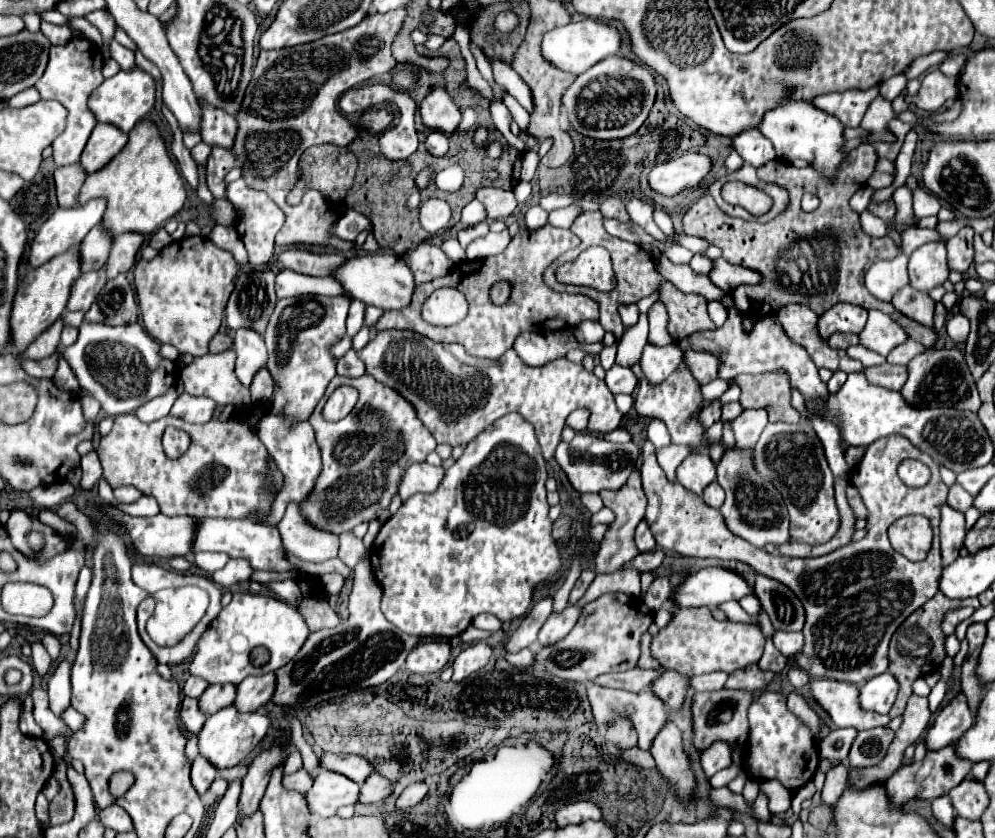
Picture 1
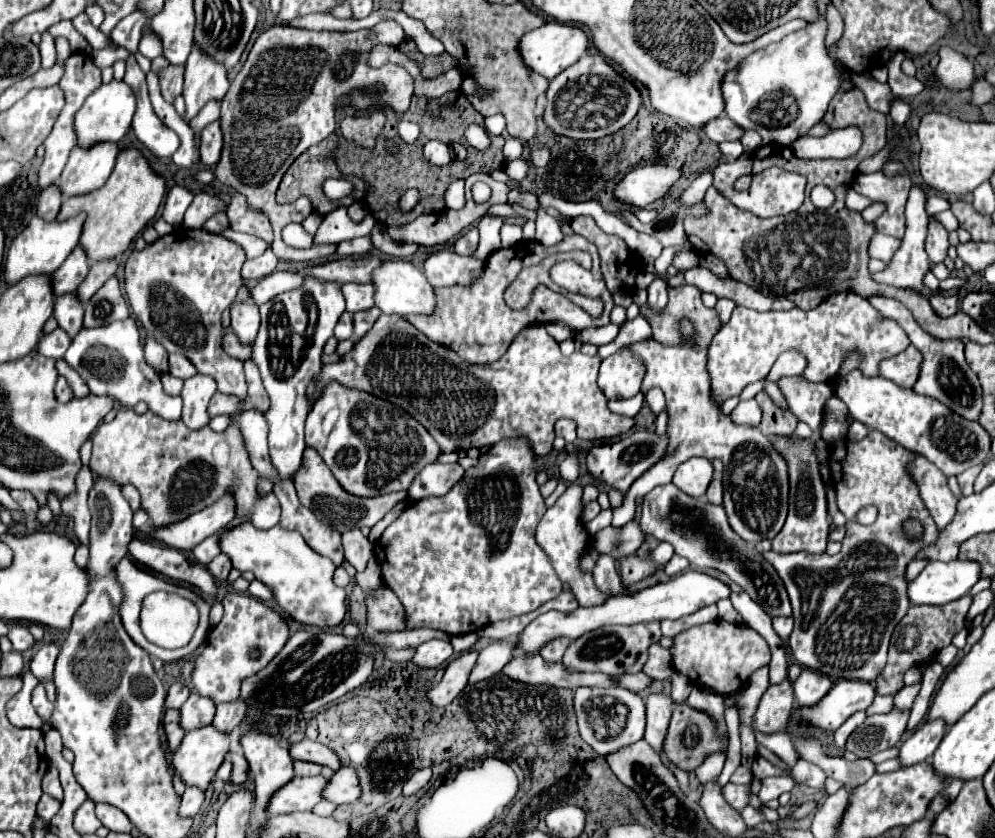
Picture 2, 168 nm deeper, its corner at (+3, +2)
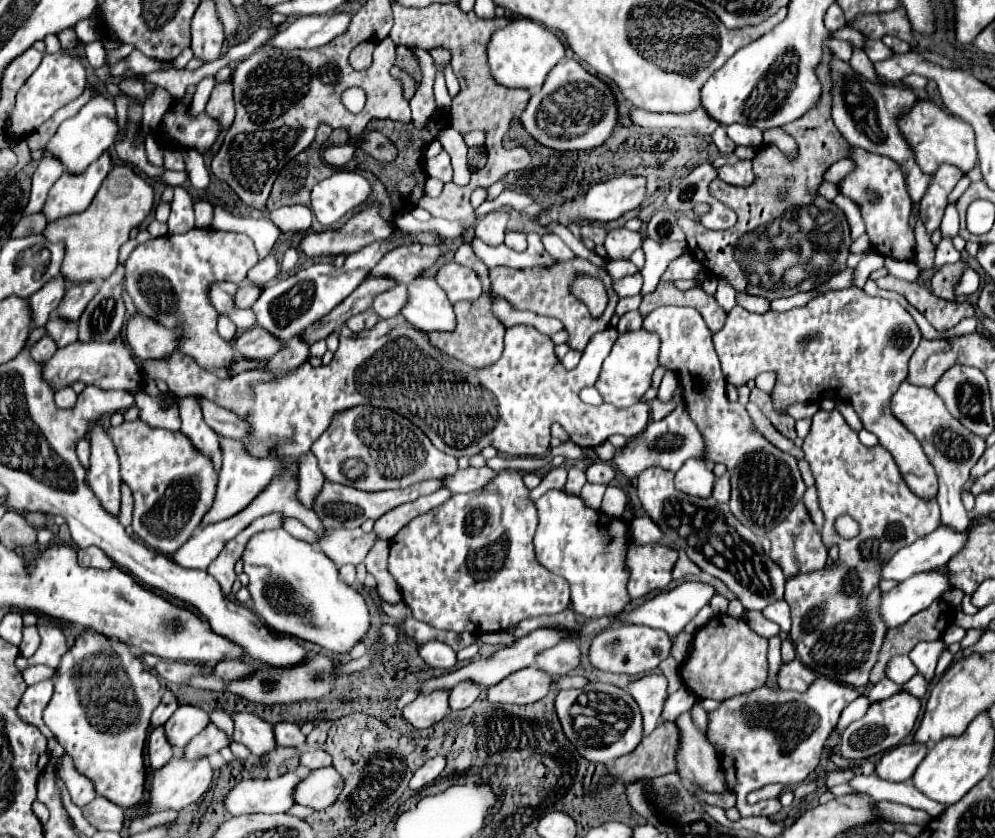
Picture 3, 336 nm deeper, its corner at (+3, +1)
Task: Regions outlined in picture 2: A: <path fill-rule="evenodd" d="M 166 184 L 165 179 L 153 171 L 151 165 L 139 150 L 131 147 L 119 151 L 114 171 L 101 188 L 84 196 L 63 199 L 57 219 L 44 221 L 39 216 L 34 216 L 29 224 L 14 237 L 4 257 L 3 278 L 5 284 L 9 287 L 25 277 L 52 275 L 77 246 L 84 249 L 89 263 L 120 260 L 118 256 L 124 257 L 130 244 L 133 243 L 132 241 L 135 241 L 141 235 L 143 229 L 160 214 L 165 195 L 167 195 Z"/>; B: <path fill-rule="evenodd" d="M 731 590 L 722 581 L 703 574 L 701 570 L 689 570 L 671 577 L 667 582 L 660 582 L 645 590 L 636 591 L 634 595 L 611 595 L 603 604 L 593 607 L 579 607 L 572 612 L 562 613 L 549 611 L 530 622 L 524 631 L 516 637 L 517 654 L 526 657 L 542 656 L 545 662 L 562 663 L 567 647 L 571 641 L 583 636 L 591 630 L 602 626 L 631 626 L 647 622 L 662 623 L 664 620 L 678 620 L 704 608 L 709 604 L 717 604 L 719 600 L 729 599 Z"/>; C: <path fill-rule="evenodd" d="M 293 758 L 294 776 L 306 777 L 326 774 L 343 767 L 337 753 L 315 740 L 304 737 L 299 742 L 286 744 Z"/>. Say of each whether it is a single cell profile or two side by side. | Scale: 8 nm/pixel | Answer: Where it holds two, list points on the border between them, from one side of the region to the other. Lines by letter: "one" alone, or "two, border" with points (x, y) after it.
A: two, border (56, 219), (63, 220), (80, 213), (85, 216), (78, 239), (79, 245)
B: two, border (570, 641), (565, 637), (553, 639), (539, 651), (540, 654)
C: two, border (293, 759), (318, 763), (326, 771)

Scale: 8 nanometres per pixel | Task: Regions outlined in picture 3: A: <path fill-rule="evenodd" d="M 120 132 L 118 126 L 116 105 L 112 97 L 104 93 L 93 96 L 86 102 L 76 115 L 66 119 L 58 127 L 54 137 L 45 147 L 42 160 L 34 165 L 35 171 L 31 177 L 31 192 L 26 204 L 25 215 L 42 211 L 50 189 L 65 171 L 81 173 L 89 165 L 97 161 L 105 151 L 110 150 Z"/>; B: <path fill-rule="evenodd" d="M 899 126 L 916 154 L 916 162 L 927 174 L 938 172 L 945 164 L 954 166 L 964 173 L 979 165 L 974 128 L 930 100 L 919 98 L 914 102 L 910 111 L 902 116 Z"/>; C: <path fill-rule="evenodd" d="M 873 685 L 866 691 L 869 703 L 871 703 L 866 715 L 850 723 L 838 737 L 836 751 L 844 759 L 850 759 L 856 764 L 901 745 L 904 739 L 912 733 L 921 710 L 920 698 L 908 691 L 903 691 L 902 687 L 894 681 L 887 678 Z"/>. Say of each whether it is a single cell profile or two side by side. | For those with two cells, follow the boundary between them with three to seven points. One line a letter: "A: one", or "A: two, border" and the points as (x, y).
A: two, border (45, 153), (48, 151), (57, 157), (65, 170)
B: one
C: two, border (902, 690), (892, 694), (883, 701), (871, 704)

